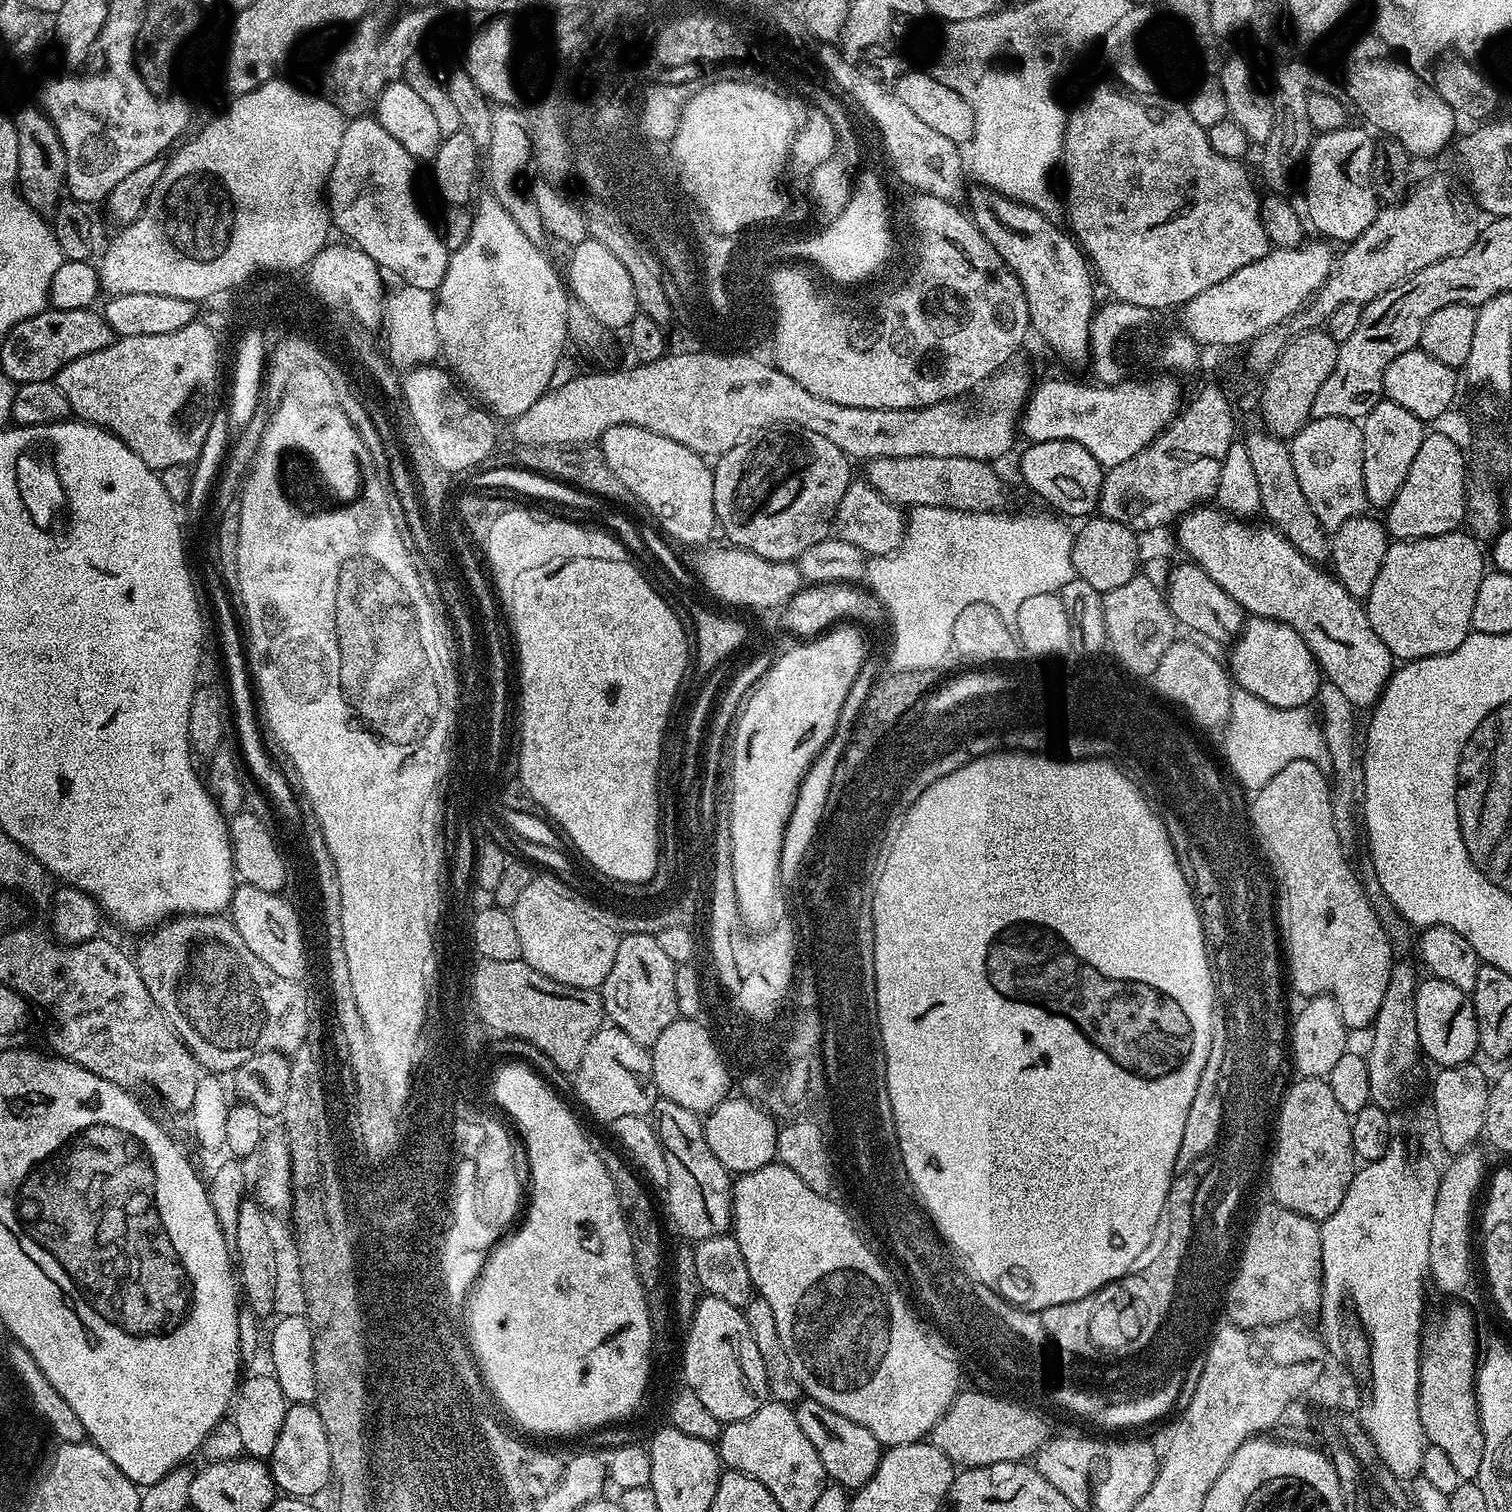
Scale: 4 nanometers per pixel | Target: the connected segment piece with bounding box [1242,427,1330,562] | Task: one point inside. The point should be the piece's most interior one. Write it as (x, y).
(1281, 500)

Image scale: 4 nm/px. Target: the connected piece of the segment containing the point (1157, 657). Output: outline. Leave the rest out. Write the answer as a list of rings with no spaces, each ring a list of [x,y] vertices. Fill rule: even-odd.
[[[1137,574],[1123,586],[1103,593],[1103,598],[1108,640],[1134,674],[1151,677],[1158,670],[1158,662],[1162,662],[1166,650],[1178,639],[1178,625],[1168,608],[1165,593],[1150,582],[1147,574]]]

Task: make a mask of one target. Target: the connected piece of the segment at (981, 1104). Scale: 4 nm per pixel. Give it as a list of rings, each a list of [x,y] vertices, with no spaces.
[[[997,750],[997,751],[992,751],[992,752],[991,752],[991,753],[989,753],[989,754],[988,754],[988,756],[987,756],[987,758],[985,758],[985,760],[980,760],[980,764],[972,764],[972,768],[964,768],[964,772],[956,772],[956,776],[948,776],[948,780],[940,780],[940,784],[932,784],[932,787],[933,787],[933,788],[934,788],[934,790],[930,790],[930,793],[929,793],[929,794],[928,794],[928,795],[927,795],[927,796],[925,796],[925,797],[924,797],[924,799],[922,799],[922,801],[921,801],[921,802],[920,802],[920,804],[919,804],[919,805],[918,805],[918,810],[913,810],[913,811],[912,811],[912,813],[910,813],[910,823],[909,823],[909,824],[904,824],[904,832],[900,832],[900,840],[896,840],[896,852],[892,852],[892,860],[888,860],[888,868],[884,868],[884,880],[880,880],[880,893],[879,893],[879,897],[878,897],[878,938],[877,938],[877,939],[876,939],[876,970],[875,970],[875,972],[874,972],[874,974],[878,974],[878,975],[879,975],[879,976],[880,976],[880,1032],[881,1032],[881,1044],[882,1044],[882,1046],[883,1046],[883,1047],[884,1047],[884,1054],[885,1054],[885,1058],[886,1058],[886,1082],[887,1082],[887,1083],[888,1083],[888,1093],[889,1093],[889,1094],[890,1094],[890,1106],[891,1106],[891,1107],[892,1107],[892,1109],[893,1109],[893,1110],[894,1110],[894,1122],[895,1122],[895,1123],[896,1123],[896,1129],[897,1129],[897,1130],[898,1130],[898,1146],[899,1146],[899,1147],[900,1147],[900,1149],[901,1149],[901,1150],[902,1150],[902,1162],[903,1162],[903,1163],[904,1163],[904,1165],[905,1165],[905,1166],[906,1166],[906,1174],[907,1174],[907,1175],[908,1175],[908,1177],[909,1177],[909,1178],[910,1178],[910,1182],[911,1182],[911,1183],[912,1183],[912,1187],[913,1187],[913,1189],[914,1189],[914,1192],[915,1192],[915,1195],[916,1195],[916,1196],[917,1196],[917,1197],[918,1197],[918,1200],[919,1200],[919,1203],[920,1203],[920,1204],[921,1204],[921,1205],[922,1205],[922,1208],[923,1208],[923,1210],[924,1210],[924,1212],[925,1212],[925,1213],[927,1213],[927,1215],[928,1215],[928,1216],[929,1216],[929,1217],[930,1217],[930,1220],[931,1220],[931,1222],[932,1222],[932,1224],[933,1224],[933,1225],[934,1225],[934,1227],[935,1227],[935,1229],[936,1229],[936,1231],[937,1231],[937,1232],[938,1232],[938,1233],[944,1233],[944,1234],[947,1234],[947,1235],[948,1235],[948,1236],[952,1236],[952,1240],[953,1240],[953,1242],[954,1242],[954,1244],[960,1244],[960,1248],[961,1248],[961,1250],[962,1250],[962,1252],[968,1252],[968,1257],[969,1257],[969,1258],[970,1258],[970,1260],[976,1260],[976,1269],[977,1269],[977,1270],[979,1270],[979,1272],[978,1272],[978,1275],[980,1275],[980,1276],[984,1276],[984,1277],[985,1277],[985,1278],[990,1278],[990,1281],[989,1281],[989,1285],[990,1285],[990,1286],[992,1286],[992,1287],[993,1287],[993,1288],[994,1288],[994,1290],[995,1290],[995,1291],[996,1291],[996,1293],[998,1293],[998,1295],[999,1295],[999,1296],[1000,1296],[1000,1297],[1001,1297],[1001,1298],[1003,1298],[1003,1299],[1004,1299],[1004,1300],[1009,1300],[1009,1302],[1010,1302],[1010,1303],[1011,1303],[1011,1304],[1012,1304],[1012,1305],[1013,1305],[1013,1306],[1015,1306],[1015,1307],[1016,1307],[1016,1308],[1017,1308],[1017,1309],[1019,1309],[1019,1307],[1020,1307],[1020,1308],[1029,1308],[1029,1309],[1028,1309],[1028,1310],[1027,1310],[1027,1311],[1028,1311],[1028,1312],[1029,1312],[1029,1313],[1032,1313],[1032,1314],[1039,1314],[1039,1313],[1041,1313],[1041,1312],[1043,1312],[1043,1311],[1044,1311],[1044,1309],[1046,1309],[1046,1308],[1049,1308],[1049,1307],[1050,1307],[1050,1306],[1062,1306],[1062,1302],[1074,1302],[1074,1301],[1075,1301],[1075,1300],[1077,1300],[1077,1299],[1078,1299],[1078,1298],[1086,1298],[1086,1297],[1087,1297],[1087,1296],[1092,1296],[1092,1295],[1093,1295],[1093,1294],[1096,1294],[1096,1291],[1098,1291],[1098,1290],[1099,1290],[1099,1288],[1104,1288],[1104,1287],[1106,1287],[1106,1286],[1107,1286],[1107,1284],[1112,1284],[1112,1283],[1114,1283],[1114,1282],[1115,1282],[1115,1280],[1120,1280],[1120,1279],[1122,1279],[1122,1278],[1123,1278],[1123,1276],[1124,1276],[1124,1275],[1126,1275],[1126,1274],[1127,1274],[1127,1272],[1128,1272],[1128,1271],[1130,1271],[1130,1270],[1131,1270],[1131,1268],[1132,1268],[1132,1267],[1134,1267],[1134,1266],[1135,1266],[1135,1264],[1136,1264],[1136,1259],[1138,1259],[1138,1258],[1140,1258],[1140,1259],[1141,1259],[1141,1257],[1143,1257],[1143,1256],[1144,1256],[1144,1255],[1145,1255],[1145,1253],[1144,1253],[1144,1251],[1143,1251],[1143,1250],[1142,1250],[1142,1246],[1141,1246],[1141,1245],[1142,1245],[1142,1244],[1143,1244],[1143,1242],[1146,1242],[1146,1237],[1147,1237],[1147,1235],[1148,1235],[1148,1234],[1149,1234],[1149,1232],[1150,1232],[1150,1227],[1152,1227],[1152,1224],[1153,1224],[1153,1222],[1154,1222],[1154,1220],[1155,1220],[1155,1219],[1156,1219],[1156,1218],[1157,1218],[1157,1217],[1163,1217],[1163,1216],[1164,1216],[1164,1215],[1165,1215],[1165,1201],[1164,1201],[1164,1200],[1163,1200],[1163,1199],[1162,1199],[1162,1197],[1163,1197],[1163,1194],[1164,1194],[1164,1193],[1165,1193],[1165,1190],[1166,1190],[1166,1186],[1168,1186],[1168,1185],[1170,1185],[1170,1184],[1171,1184],[1171,1182],[1172,1182],[1172,1181],[1173,1181],[1173,1177],[1174,1177],[1174,1170],[1172,1170],[1172,1160],[1176,1160],[1176,1159],[1178,1159],[1178,1158],[1179,1158],[1179,1156],[1180,1156],[1180,1147],[1182,1147],[1182,1146],[1183,1146],[1183,1144],[1186,1144],[1186,1133],[1187,1133],[1187,1132],[1188,1132],[1188,1131],[1189,1131],[1189,1128],[1190,1128],[1190,1108],[1191,1108],[1191,1103],[1192,1103],[1192,1101],[1193,1101],[1193,1100],[1194,1100],[1194,1094],[1195,1094],[1195,1091],[1196,1091],[1196,1090],[1197,1090],[1197,1089],[1198,1089],[1198,1082],[1199,1082],[1199,1079],[1200,1079],[1200,1078],[1202,1078],[1202,1072],[1203,1072],[1203,1068],[1204,1068],[1204,1067],[1205,1067],[1205,1066],[1206,1066],[1206,1064],[1207,1064],[1207,1058],[1208,1058],[1208,1055],[1209,1055],[1209,1054],[1210,1054],[1210,1050],[1211,1050],[1211,1046],[1212,1046],[1212,1041],[1213,1041],[1213,1039],[1214,1039],[1214,1032],[1212,1032],[1212,1018],[1213,1018],[1213,1017],[1214,1017],[1214,1016],[1215,1016],[1215,1014],[1216,1014],[1216,1017],[1217,1017],[1217,1014],[1218,1014],[1218,999],[1217,999],[1217,984],[1216,984],[1216,982],[1215,982],[1215,981],[1214,981],[1214,969],[1213,969],[1213,965],[1212,965],[1212,964],[1210,964],[1210,963],[1208,963],[1208,962],[1205,962],[1205,961],[1203,961],[1203,959],[1202,959],[1202,956],[1201,956],[1201,955],[1200,955],[1200,953],[1199,953],[1199,952],[1197,952],[1197,951],[1196,951],[1196,945],[1197,945],[1197,944],[1198,944],[1198,925],[1196,925],[1196,922],[1197,922],[1197,921],[1198,921],[1198,920],[1199,920],[1199,919],[1200,919],[1200,910],[1199,910],[1199,907],[1198,907],[1198,905],[1197,905],[1197,903],[1196,903],[1196,898],[1195,898],[1195,895],[1194,895],[1194,892],[1193,892],[1193,889],[1192,889],[1192,888],[1191,888],[1191,887],[1190,887],[1190,880],[1189,880],[1189,877],[1188,877],[1188,876],[1187,876],[1187,875],[1186,875],[1186,872],[1185,872],[1185,869],[1184,869],[1184,868],[1183,868],[1183,867],[1182,867],[1182,864],[1181,864],[1181,861],[1180,861],[1180,860],[1179,860],[1179,859],[1178,859],[1178,857],[1177,857],[1177,856],[1176,856],[1176,854],[1175,854],[1175,850],[1174,850],[1174,846],[1173,846],[1173,845],[1172,845],[1172,842],[1171,842],[1171,839],[1170,839],[1170,837],[1168,837],[1168,832],[1167,832],[1167,826],[1166,826],[1166,825],[1165,825],[1165,824],[1164,824],[1164,822],[1163,822],[1163,821],[1162,821],[1162,819],[1161,819],[1161,817],[1160,817],[1160,816],[1159,816],[1159,815],[1158,815],[1158,812],[1157,812],[1157,809],[1156,809],[1156,808],[1155,808],[1155,807],[1153,807],[1153,805],[1152,805],[1152,804],[1151,804],[1151,803],[1149,803],[1149,801],[1148,801],[1148,800],[1147,800],[1147,799],[1146,799],[1146,796],[1145,796],[1145,793],[1144,793],[1144,792],[1143,792],[1143,791],[1141,791],[1141,789],[1140,789],[1140,788],[1139,788],[1139,787],[1137,787],[1137,785],[1136,785],[1136,784],[1135,784],[1135,783],[1134,783],[1134,780],[1133,780],[1133,778],[1132,778],[1132,776],[1130,776],[1130,775],[1129,775],[1129,773],[1128,773],[1128,772],[1127,772],[1127,771],[1124,771],[1124,770],[1121,770],[1121,769],[1120,769],[1120,768],[1119,768],[1119,767],[1117,767],[1117,765],[1116,765],[1116,764],[1115,764],[1115,766],[1116,766],[1116,768],[1117,768],[1117,769],[1116,769],[1116,768],[1115,768],[1115,766],[1114,766],[1114,765],[1112,765],[1112,764],[1108,764],[1108,763],[1112,763],[1112,762],[1109,762],[1109,761],[1108,761],[1108,760],[1107,760],[1107,759],[1104,759],[1104,758],[1101,758],[1101,759],[1086,759],[1086,760],[1074,760],[1074,759],[1063,759],[1063,758],[1053,758],[1053,757],[1052,757],[1052,756],[1051,756],[1051,755],[1048,755],[1048,754],[1037,754],[1037,753],[1035,753],[1035,752],[1032,752],[1032,751],[1015,751],[1015,750]]]

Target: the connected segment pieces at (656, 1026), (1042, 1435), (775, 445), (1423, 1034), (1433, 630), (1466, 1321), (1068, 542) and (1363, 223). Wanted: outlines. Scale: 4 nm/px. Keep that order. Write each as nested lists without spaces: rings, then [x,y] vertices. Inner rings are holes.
[[[632,930],[620,937],[618,954],[614,954],[614,966],[606,974],[602,985],[604,1015],[615,1027],[630,1034],[634,1042],[651,1046],[658,1034],[677,1020],[674,974],[677,961],[666,958],[655,935]]]
[[[984,1390],[976,1391],[980,1392],[961,1391],[934,1429],[936,1447],[952,1459],[953,1465],[966,1469],[988,1468],[992,1464],[1011,1460],[1024,1462],[1035,1457],[1048,1443],[1050,1433],[1038,1413],[1020,1404],[1011,1404],[1008,1400],[987,1396]]]
[[[791,426],[781,427],[779,430],[765,430],[758,436],[751,436],[748,440],[742,441],[738,446],[734,446],[730,451],[722,453],[715,461],[712,469],[714,478],[714,510],[719,527],[724,528],[724,536],[729,545],[737,548],[744,548],[748,552],[758,554],[758,558],[767,560],[791,560],[796,562],[803,551],[809,550],[814,543],[822,542],[830,536],[834,528],[836,518],[836,507],[838,502],[842,502],[842,494],[846,494],[849,484],[854,479],[852,473],[853,465],[848,456],[834,446],[834,442],[822,438],[822,434],[814,434],[809,428],[793,428]]]
[[[1435,978],[1421,979],[1416,988],[1417,1005],[1415,1013],[1418,1022],[1418,1038],[1420,1050],[1436,1063],[1436,1066],[1449,1068],[1455,1064],[1467,1064],[1477,1055],[1478,1022],[1476,1011],[1469,993],[1458,990],[1458,986],[1450,986],[1450,982]]]
[[[1464,530],[1438,534],[1434,538],[1397,540],[1389,543],[1386,550],[1386,558],[1382,558],[1382,570],[1378,570],[1378,578],[1374,578],[1374,590],[1370,590],[1366,607],[1368,610],[1368,621],[1374,630],[1374,634],[1378,634],[1378,638],[1382,638],[1382,642],[1386,642],[1386,646],[1392,651],[1393,657],[1397,661],[1421,660],[1427,656],[1441,656],[1447,652],[1452,652],[1458,646],[1462,646],[1462,642],[1473,631],[1472,615],[1474,614],[1474,598],[1478,598],[1478,586],[1482,582],[1486,571],[1486,565],[1484,565],[1484,560],[1486,564],[1486,556],[1485,553],[1484,556],[1480,553],[1479,547],[1481,548],[1481,545]]]
[[[1456,1304],[1432,1329],[1426,1332],[1426,1354],[1420,1358],[1420,1417],[1422,1430],[1428,1444],[1437,1444],[1446,1450],[1454,1470],[1458,1470],[1461,1481],[1475,1481],[1482,1466],[1484,1453],[1484,1431],[1480,1425],[1480,1407],[1476,1401],[1476,1369],[1478,1367],[1478,1344],[1476,1348],[1476,1320],[1472,1312]]]
[[[918,506],[911,509],[906,516],[904,529],[904,541],[896,547],[895,552],[888,556],[868,556],[866,584],[871,593],[885,606],[890,628],[893,628],[892,639],[896,641],[896,660],[899,664],[910,668],[937,668],[945,663],[956,666],[957,660],[966,663],[1002,662],[1002,660],[1016,660],[1022,656],[1022,645],[1018,634],[1018,606],[1026,602],[1026,598],[1034,598],[1034,594],[1046,594],[1047,592],[1059,593],[1066,582],[1077,579],[1072,561],[1073,529],[1063,524],[1063,519],[1052,516],[1007,516],[1007,511],[998,512],[963,512],[953,508],[939,508],[938,506]]]
[[[1352,127],[1319,133],[1308,149],[1308,181],[1304,184],[1304,200],[1308,203],[1306,216],[1308,220],[1312,219],[1313,226],[1324,235],[1321,237],[1332,242],[1357,240],[1374,222],[1378,213],[1376,191],[1372,185],[1372,163],[1377,141],[1372,140],[1373,133],[1367,127]]]

